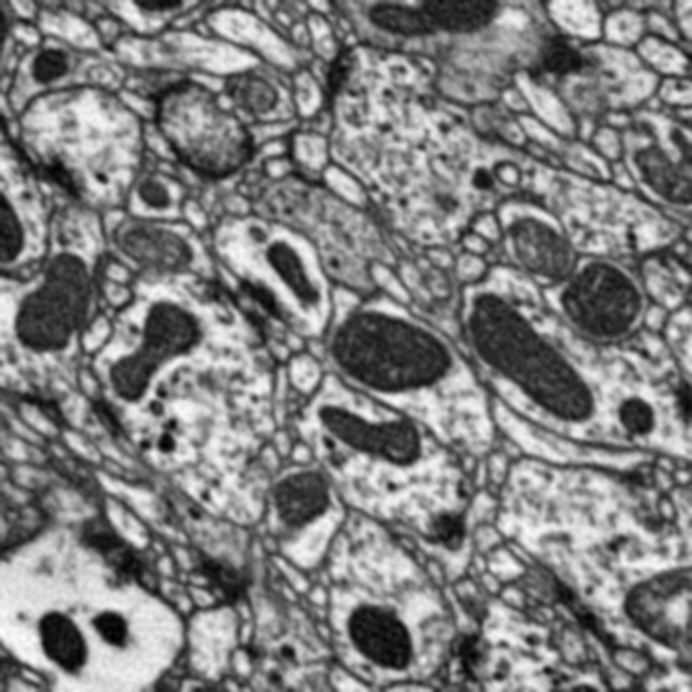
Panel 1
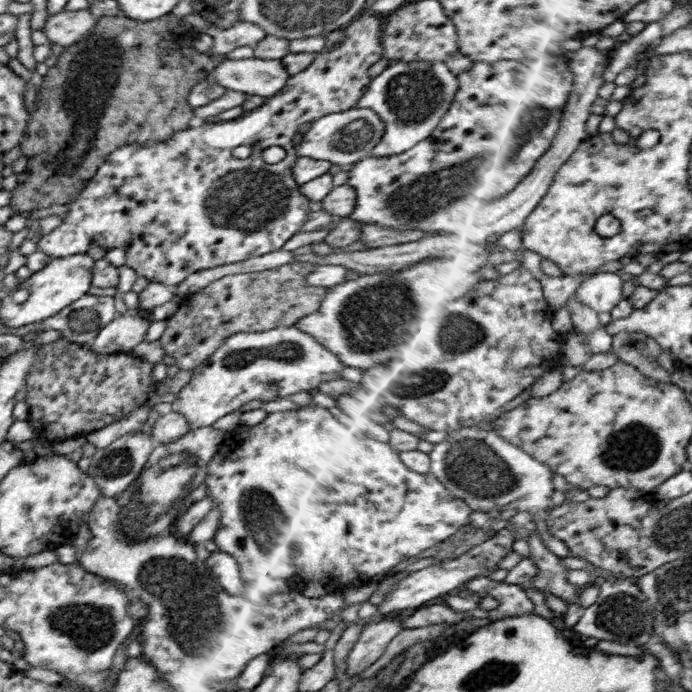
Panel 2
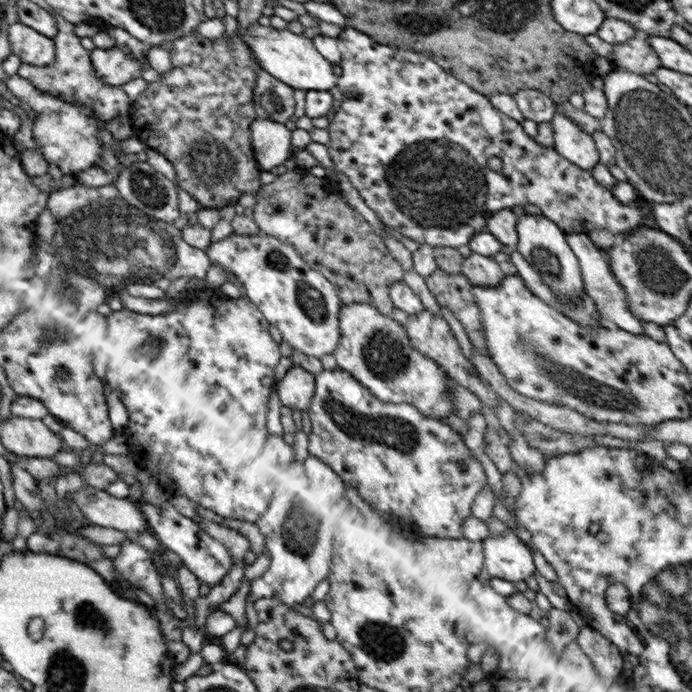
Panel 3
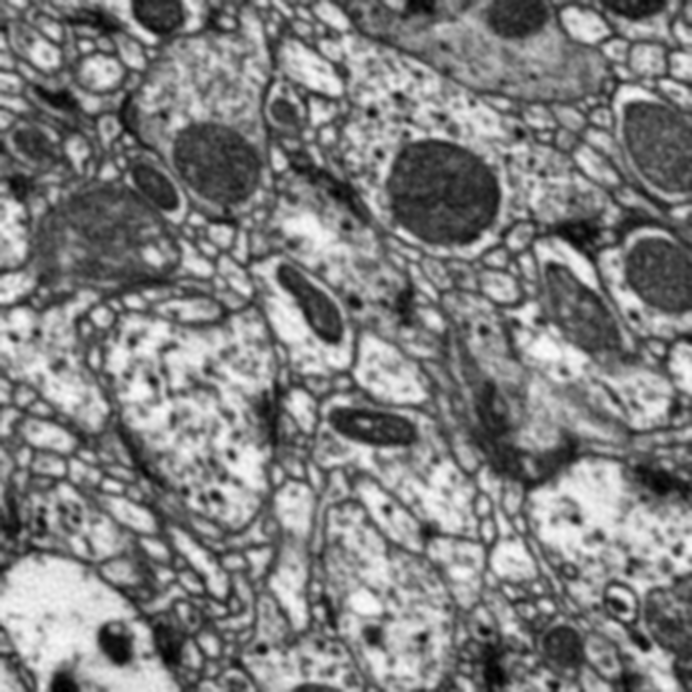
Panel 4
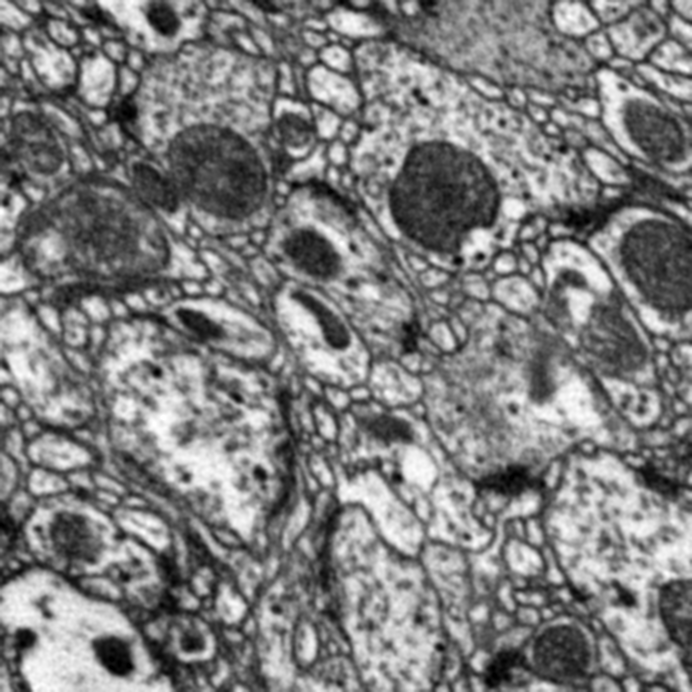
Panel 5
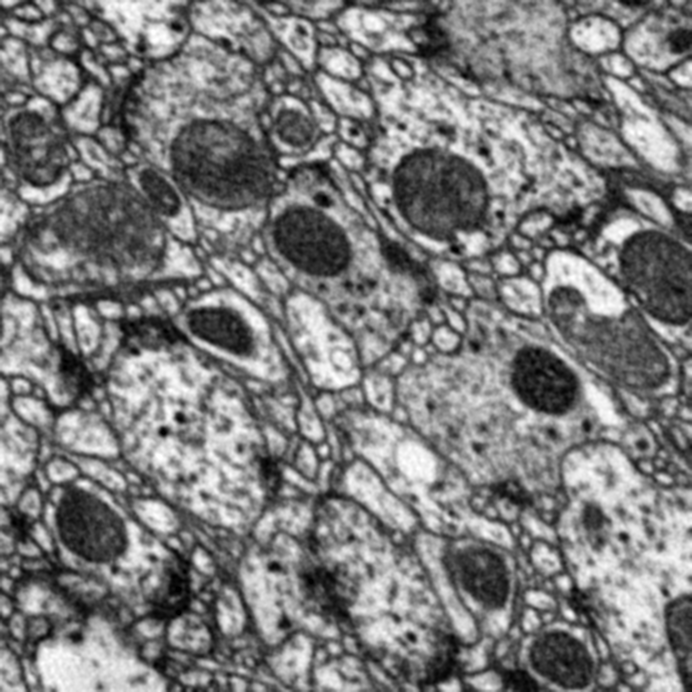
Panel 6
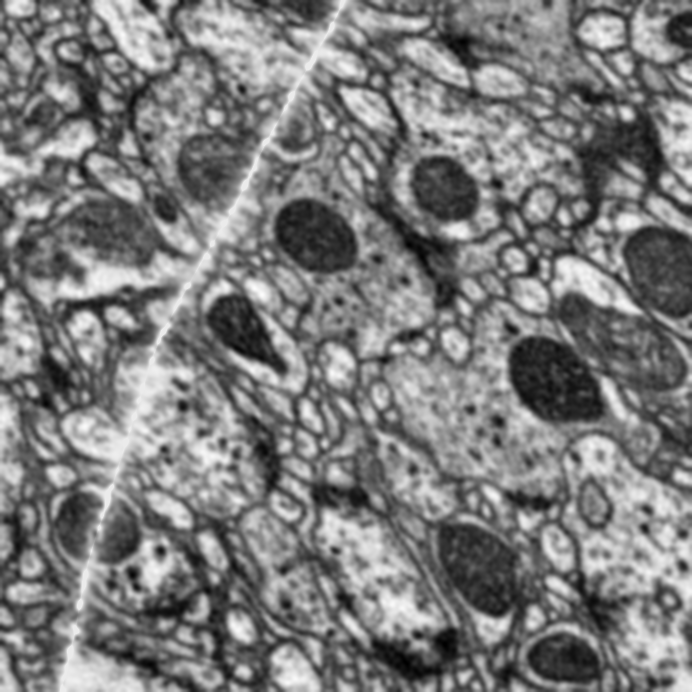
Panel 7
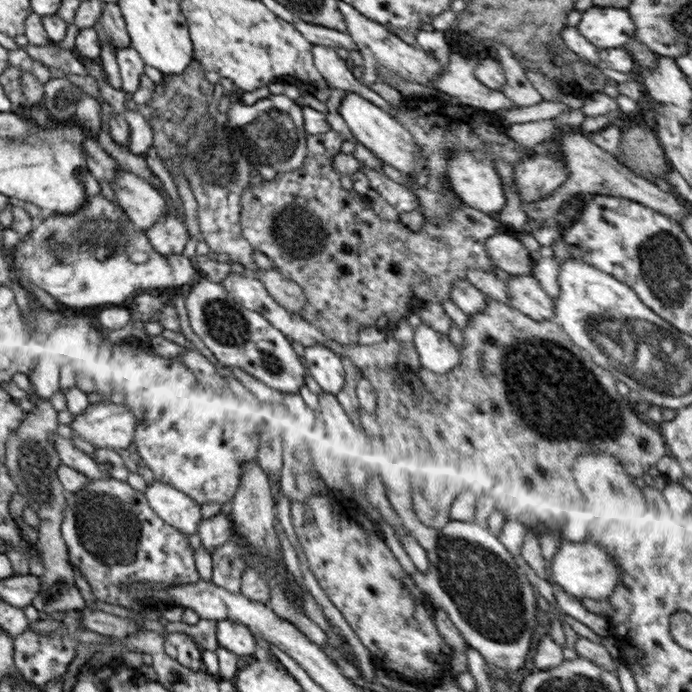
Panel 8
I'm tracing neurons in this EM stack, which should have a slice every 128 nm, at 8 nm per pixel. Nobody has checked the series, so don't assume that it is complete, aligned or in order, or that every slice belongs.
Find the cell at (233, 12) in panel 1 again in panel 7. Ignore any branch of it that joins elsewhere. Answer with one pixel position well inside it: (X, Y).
(371, 107)

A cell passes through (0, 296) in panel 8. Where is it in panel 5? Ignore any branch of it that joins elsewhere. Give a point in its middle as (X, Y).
(0, 350)

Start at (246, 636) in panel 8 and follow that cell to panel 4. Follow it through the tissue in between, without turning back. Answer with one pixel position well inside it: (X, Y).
(203, 561)

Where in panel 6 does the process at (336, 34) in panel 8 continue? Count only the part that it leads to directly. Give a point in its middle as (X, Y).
(298, 34)

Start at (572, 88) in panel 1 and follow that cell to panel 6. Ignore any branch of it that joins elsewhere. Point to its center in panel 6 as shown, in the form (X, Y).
(667, 36)

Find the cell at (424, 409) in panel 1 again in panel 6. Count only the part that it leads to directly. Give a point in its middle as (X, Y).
(379, 389)

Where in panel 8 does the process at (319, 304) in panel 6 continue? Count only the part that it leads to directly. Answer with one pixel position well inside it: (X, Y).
(327, 368)

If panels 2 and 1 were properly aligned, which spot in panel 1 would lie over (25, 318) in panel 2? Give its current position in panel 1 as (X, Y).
(243, 40)

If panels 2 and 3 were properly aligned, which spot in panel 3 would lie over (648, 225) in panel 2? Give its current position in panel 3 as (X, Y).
(585, 571)

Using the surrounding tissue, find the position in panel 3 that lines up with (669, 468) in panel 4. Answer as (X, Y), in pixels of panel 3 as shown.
(683, 455)

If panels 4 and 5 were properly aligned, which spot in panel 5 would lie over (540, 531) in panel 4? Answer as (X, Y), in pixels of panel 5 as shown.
(538, 531)

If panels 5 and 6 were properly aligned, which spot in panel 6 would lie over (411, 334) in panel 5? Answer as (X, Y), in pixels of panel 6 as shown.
(406, 326)

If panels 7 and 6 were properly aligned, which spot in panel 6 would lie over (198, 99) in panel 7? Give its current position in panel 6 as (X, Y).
(200, 94)

